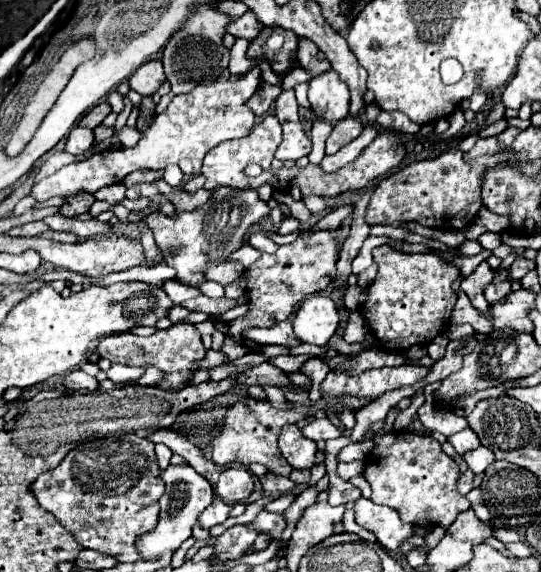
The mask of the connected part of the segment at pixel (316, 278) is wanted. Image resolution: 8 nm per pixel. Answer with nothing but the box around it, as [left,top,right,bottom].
[222,231,340,363]

